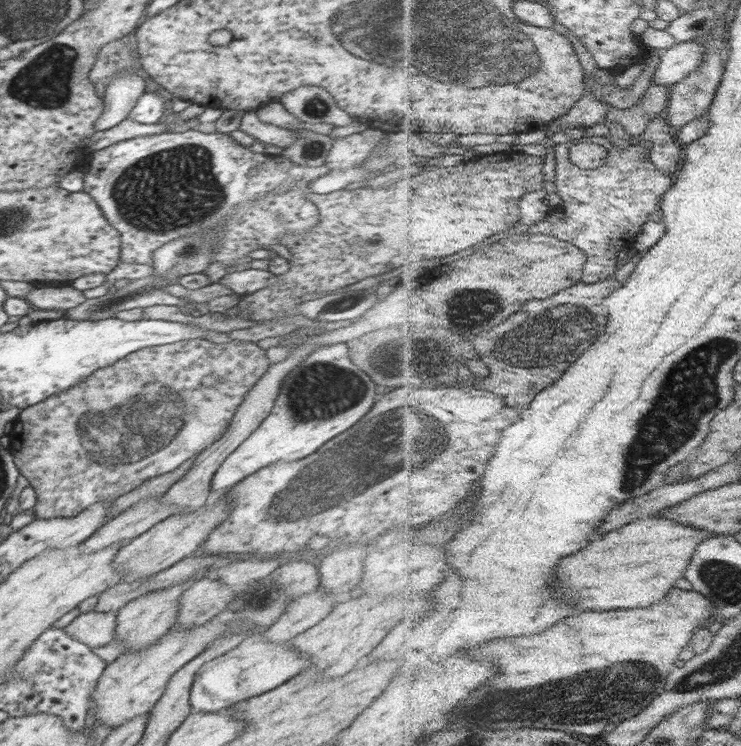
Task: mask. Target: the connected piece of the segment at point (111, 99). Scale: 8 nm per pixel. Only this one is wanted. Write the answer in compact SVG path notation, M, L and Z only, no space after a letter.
M132 74L114 77L105 92L104 112L95 121L95 130L106 130L120 124L134 108L138 98L145 93L146 82Z

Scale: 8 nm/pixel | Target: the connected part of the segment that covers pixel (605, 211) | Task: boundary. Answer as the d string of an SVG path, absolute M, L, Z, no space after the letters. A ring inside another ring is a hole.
M577 124L574 127L573 139L568 144L558 146L557 175L554 180L559 202L556 202L551 213L538 224L528 228L526 234L546 234L556 236L562 241L582 247L589 256L585 266L582 282L597 283L610 278L621 268L619 260L621 250L634 246L645 224L661 209L663 196L675 185L676 177L669 172L661 171L652 162L651 150L644 144L632 143L629 147L619 148L610 142L610 132L603 124Z

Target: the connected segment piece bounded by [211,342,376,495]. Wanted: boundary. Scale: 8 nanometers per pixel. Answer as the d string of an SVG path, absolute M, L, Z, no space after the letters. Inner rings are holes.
M346 343L316 347L281 380L278 396L268 417L215 472L211 490L224 495L262 467L312 455L326 442L358 423L375 403L374 396L376 384L352 363Z

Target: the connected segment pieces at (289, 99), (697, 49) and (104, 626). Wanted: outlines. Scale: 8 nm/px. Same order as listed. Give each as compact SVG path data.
M300 86L294 91L284 94L280 102L284 108L298 118L313 124L332 124L332 126L348 126L356 120L342 110L335 98L324 88L316 86Z
M700 40L678 43L665 50L652 79L652 85L674 86L686 81L686 78L704 62L706 55L707 48Z
M94 610L82 613L63 628L73 640L82 642L91 648L112 642L115 638L116 623L119 612L108 610L98 612Z

